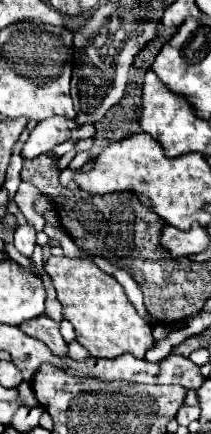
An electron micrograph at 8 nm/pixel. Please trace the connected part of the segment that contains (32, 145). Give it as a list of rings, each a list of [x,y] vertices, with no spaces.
[[[47,118],[47,120],[41,120],[29,140],[25,142],[23,146],[23,152],[21,156],[25,160],[33,160],[37,158],[39,154],[45,154],[49,152],[51,148],[55,148],[57,144],[73,138],[73,140],[81,140],[81,138],[89,138],[89,136],[95,136],[95,126],[91,124],[77,124],[75,120],[71,118]]]

